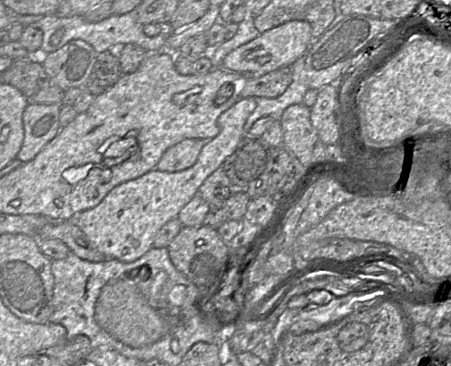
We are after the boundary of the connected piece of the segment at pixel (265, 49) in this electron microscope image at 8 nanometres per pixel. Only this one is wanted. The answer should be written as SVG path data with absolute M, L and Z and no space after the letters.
M289 21L266 32L226 55L222 68L245 75L264 75L283 67L290 67L303 57L312 43L311 26L306 21Z

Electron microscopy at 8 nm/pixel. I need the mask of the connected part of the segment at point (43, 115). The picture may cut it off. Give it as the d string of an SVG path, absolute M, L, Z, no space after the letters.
M29 103L23 112L24 139L16 159L27 163L60 131L60 105Z

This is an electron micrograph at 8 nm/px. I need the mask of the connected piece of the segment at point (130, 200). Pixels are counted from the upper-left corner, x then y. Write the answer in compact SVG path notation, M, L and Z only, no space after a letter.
M253 97L239 99L219 116L218 135L204 143L194 165L178 172L163 172L155 168L114 187L96 207L77 215L75 222L78 227L107 259L131 263L141 258L153 247L155 237L165 223L178 216L204 180L235 151L244 136L244 124L256 105Z

